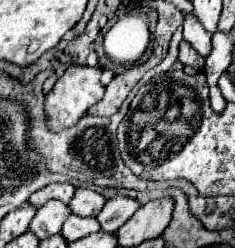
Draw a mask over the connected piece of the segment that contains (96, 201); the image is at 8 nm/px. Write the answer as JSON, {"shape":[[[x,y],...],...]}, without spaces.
{"shape":[[[78,187],[72,201],[68,203],[68,207],[72,209],[72,213],[82,215],[82,217],[96,217],[98,211],[102,211],[106,203],[106,197],[88,189],[88,187]]]}

